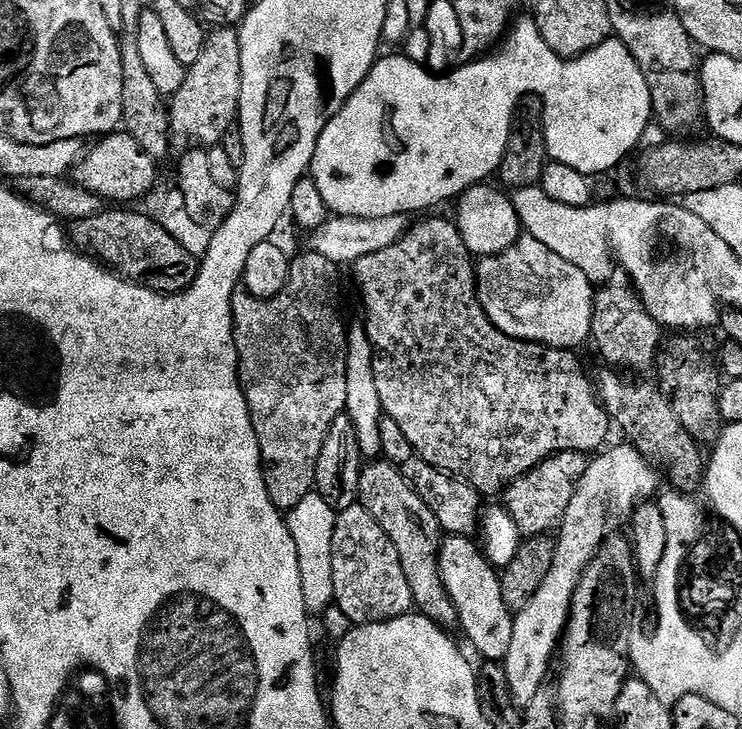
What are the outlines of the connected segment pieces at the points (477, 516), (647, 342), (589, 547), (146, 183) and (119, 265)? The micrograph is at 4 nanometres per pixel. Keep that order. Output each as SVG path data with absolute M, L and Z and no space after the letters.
M387 418L381 419L380 433L382 434L380 451L383 459L391 460L402 474L402 478L406 478L406 482L410 482L410 486L414 486L414 490L418 490L418 498L422 498L422 502L426 502L426 506L430 506L434 518L438 518L441 529L450 536L475 537L482 524L480 491L467 484L465 480L459 480L448 472L430 466L430 462L423 460L414 450L414 446L410 446L410 442L406 442L406 434L402 434L402 430L398 430L398 422Z
M616 274L603 285L604 288L595 293L596 309L592 315L592 336L605 365L616 370L633 368L636 372L644 372L657 363L662 351L662 325L655 320L640 301L639 295L631 283L623 275Z
M623 443L589 459L586 474L582 474L574 490L574 498L570 498L570 507L566 509L564 521L560 523L555 537L554 566L550 566L546 582L538 586L538 594L526 602L523 610L515 613L514 638L510 640L510 650L502 663L506 682L517 705L529 704L549 679L552 655L555 652L557 655L561 647L568 616L572 612L574 590L586 566L590 566L604 541L615 529L612 527L619 520L627 521L641 504L651 501L657 495L656 487L660 480L662 484L661 473L654 465L631 443Z
M117 130L103 138L97 139L96 144L87 149L84 155L80 157L80 161L76 163L74 169L74 182L78 186L82 186L86 190L90 190L95 196L99 196L105 202L115 202L120 206L128 206L131 200L140 200L152 187L156 184L156 168L157 161L150 158L150 154L146 154L146 150L142 150L142 146L138 146L138 142L134 142L134 138L129 136L123 130Z
M120 206L113 209L113 212L105 210L94 214L94 218L75 221L70 228L71 243L117 276L152 292L184 292L196 281L196 275L200 273L200 260L170 238L159 219L152 217L151 220L140 212L128 212L132 210Z

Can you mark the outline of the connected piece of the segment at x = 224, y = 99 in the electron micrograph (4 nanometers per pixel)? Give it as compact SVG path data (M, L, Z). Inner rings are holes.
M216 26L207 33L198 62L188 68L182 90L170 97L168 116L172 119L172 148L183 154L193 146L216 146L226 130L237 123L242 98L242 46L240 33L232 26Z

